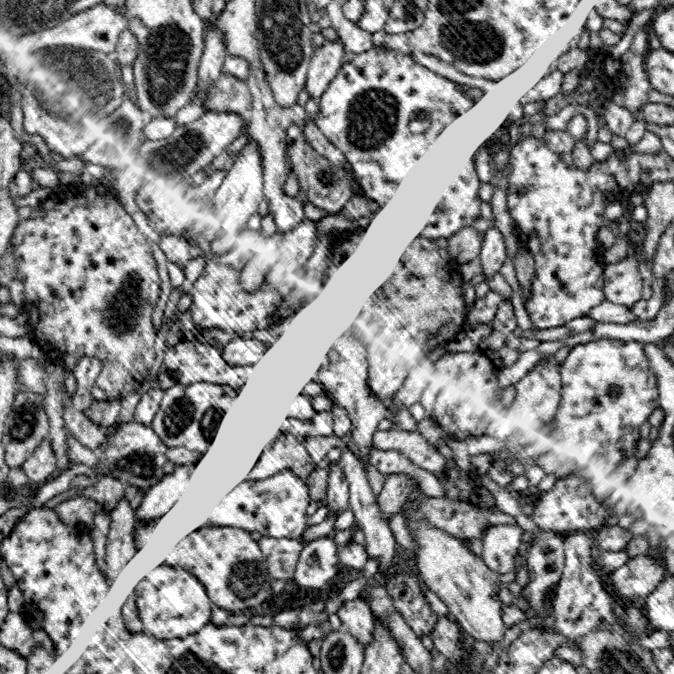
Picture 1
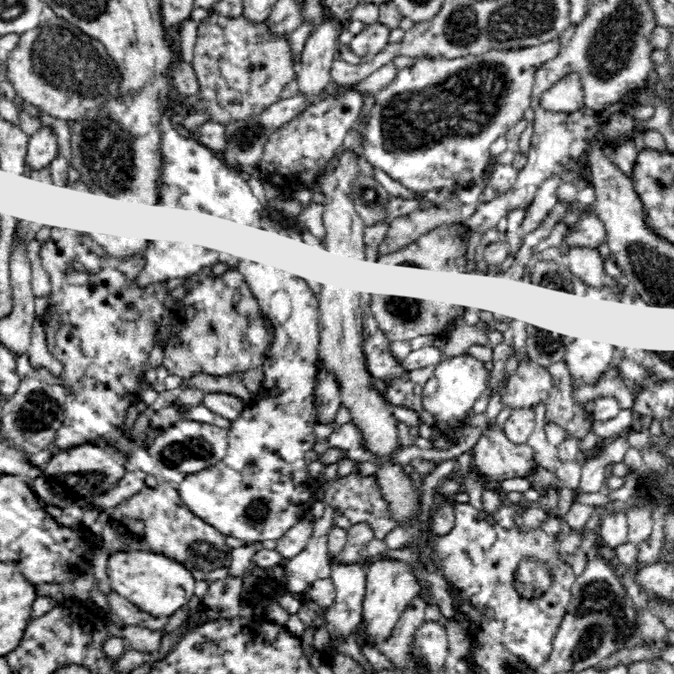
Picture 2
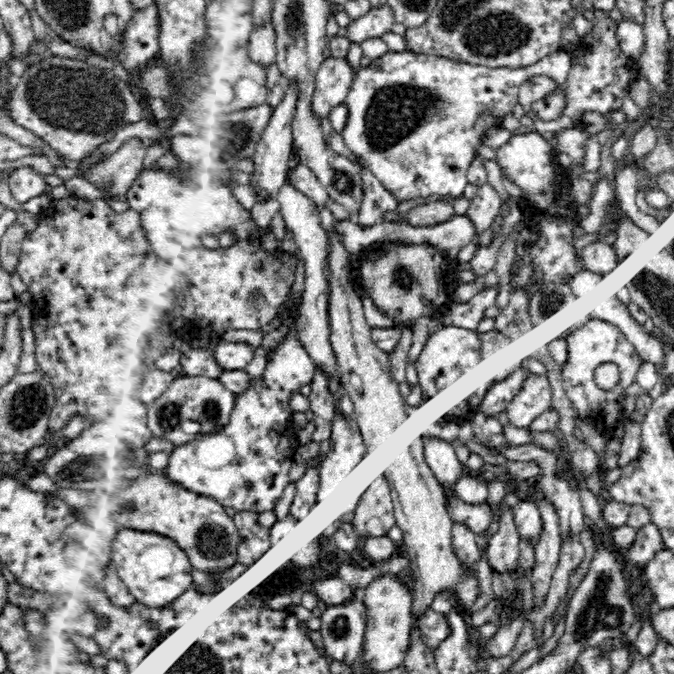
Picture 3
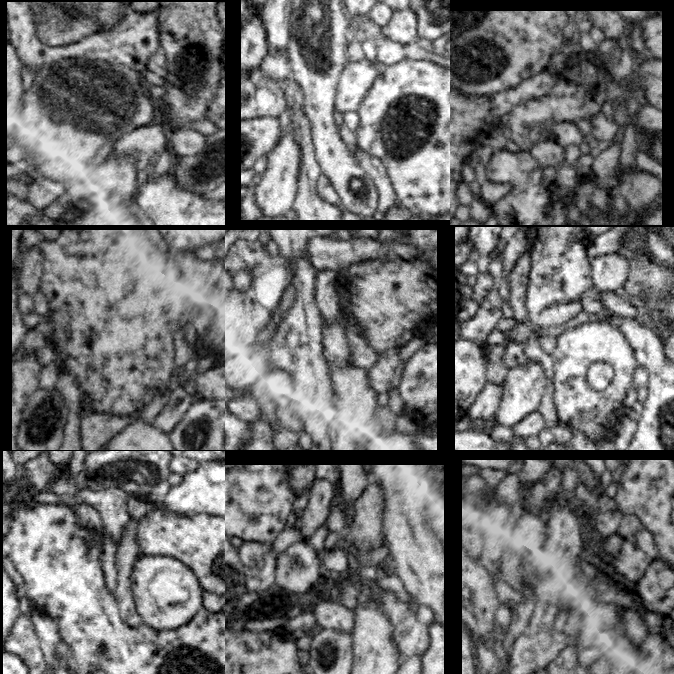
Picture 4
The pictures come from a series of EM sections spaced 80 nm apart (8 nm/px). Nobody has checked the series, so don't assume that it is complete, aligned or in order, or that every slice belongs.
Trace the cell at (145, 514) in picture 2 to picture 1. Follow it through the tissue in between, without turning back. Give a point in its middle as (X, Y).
(232, 570)

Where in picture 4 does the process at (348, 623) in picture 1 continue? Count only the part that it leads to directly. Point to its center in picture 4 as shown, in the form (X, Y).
(334, 616)

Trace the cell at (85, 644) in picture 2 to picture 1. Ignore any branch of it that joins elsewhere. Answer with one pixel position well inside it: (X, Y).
(16, 634)

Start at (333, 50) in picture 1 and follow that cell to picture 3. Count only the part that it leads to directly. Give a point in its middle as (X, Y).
(333, 82)

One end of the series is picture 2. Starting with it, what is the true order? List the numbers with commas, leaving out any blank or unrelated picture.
2, 3, 4, 1

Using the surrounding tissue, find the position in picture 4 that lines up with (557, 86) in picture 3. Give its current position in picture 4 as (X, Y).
(543, 105)

